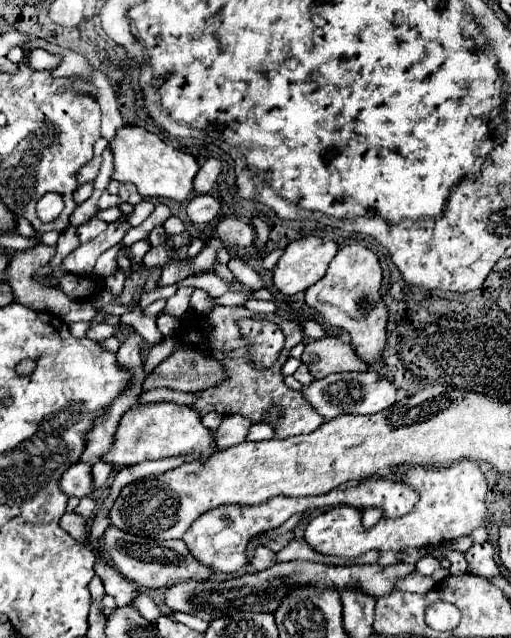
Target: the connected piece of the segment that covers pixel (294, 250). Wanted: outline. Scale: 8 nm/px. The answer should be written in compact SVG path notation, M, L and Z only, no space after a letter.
M321 237L293 241L273 269L273 285L285 295L309 289L325 275L337 249L337 243Z

